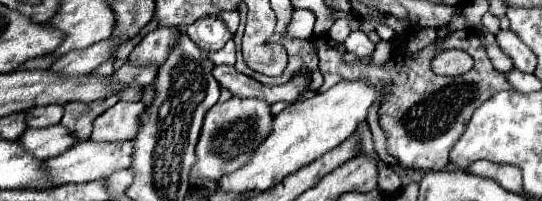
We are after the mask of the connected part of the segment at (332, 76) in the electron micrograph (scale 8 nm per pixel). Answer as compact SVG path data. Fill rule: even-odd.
M462 29L454 31L440 49L464 49L472 55L474 67L456 77L442 77L434 75L430 61L436 55L436 45L430 45L418 53L404 53L394 55L386 65L376 67L366 61L358 61L354 65L346 65L342 61L344 45L330 41L326 35L316 39L318 57L320 57L320 73L324 75L324 85L318 91L326 91L340 83L342 79L366 79L386 91L386 97L378 111L378 123L386 135L386 151L398 159L398 163L406 169L424 169L424 171L440 171L450 165L448 153L462 137L466 123L470 121L472 113L482 105L486 99L500 91L510 91L512 85L508 83L506 75L496 71L486 55L486 49L480 41L480 33L476 29Z

